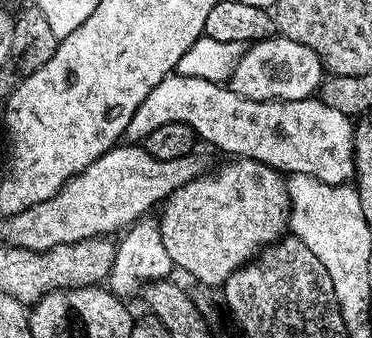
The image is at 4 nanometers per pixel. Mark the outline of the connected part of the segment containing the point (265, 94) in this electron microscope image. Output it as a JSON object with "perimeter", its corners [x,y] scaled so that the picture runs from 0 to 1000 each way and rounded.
{"perimeter":[[[747,101],[653,151],[613,254],[634,278],[680,296],[831,296],[863,263],[868,234],[871,204],[849,157]]]}

